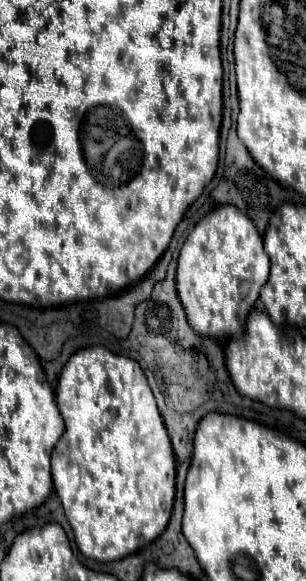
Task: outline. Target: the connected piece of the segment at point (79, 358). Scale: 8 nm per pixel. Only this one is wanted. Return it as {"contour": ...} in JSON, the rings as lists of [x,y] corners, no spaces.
{"contour":[[[91,346],[91,348],[81,348],[77,350],[69,362],[65,364],[63,372],[59,374],[57,380],[57,406],[59,412],[65,420],[65,434],[61,436],[59,444],[53,450],[51,456],[51,472],[53,472],[53,482],[55,482],[55,492],[61,498],[65,516],[73,528],[75,534],[75,542],[77,548],[81,550],[83,556],[97,560],[97,562],[113,562],[113,560],[121,560],[137,550],[141,550],[143,546],[151,544],[153,540],[157,540],[157,536],[167,528],[169,518],[171,518],[171,510],[173,510],[173,496],[175,496],[175,456],[173,456],[173,448],[169,444],[169,436],[165,432],[165,424],[161,420],[161,414],[157,410],[155,404],[155,396],[151,392],[151,386],[147,382],[147,376],[143,374],[141,366],[125,356],[117,356],[113,352],[109,352],[107,348],[101,346]]]}

